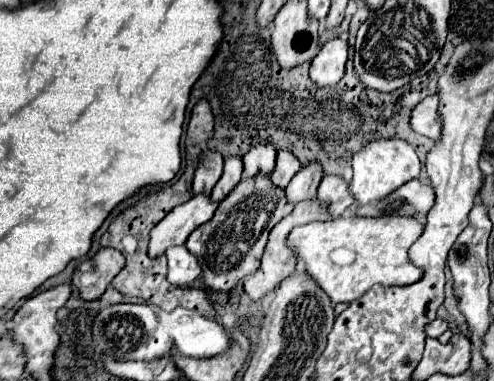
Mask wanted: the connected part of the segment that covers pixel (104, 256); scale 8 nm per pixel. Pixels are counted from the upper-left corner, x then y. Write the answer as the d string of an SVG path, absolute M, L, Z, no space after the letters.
M101 248L91 260L79 264L73 274L73 286L79 288L83 300L97 300L111 286L111 280L123 270L125 258L119 250Z

